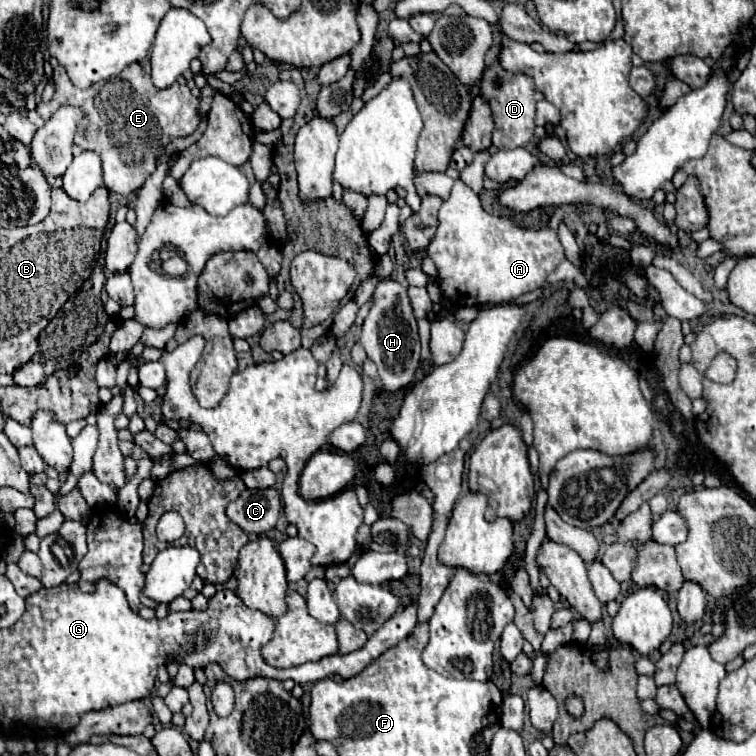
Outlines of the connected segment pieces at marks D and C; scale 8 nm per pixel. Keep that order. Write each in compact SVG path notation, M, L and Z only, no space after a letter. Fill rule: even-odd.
M495 60L481 78L479 84L479 96L485 96L493 114L495 130L493 130L493 144L497 148L519 148L527 146L533 138L535 130L535 82L529 74L511 74L509 70L503 70L499 66L499 60Z
M275 488L245 490L227 506L227 516L249 536L263 536L275 528L281 512L281 496Z

